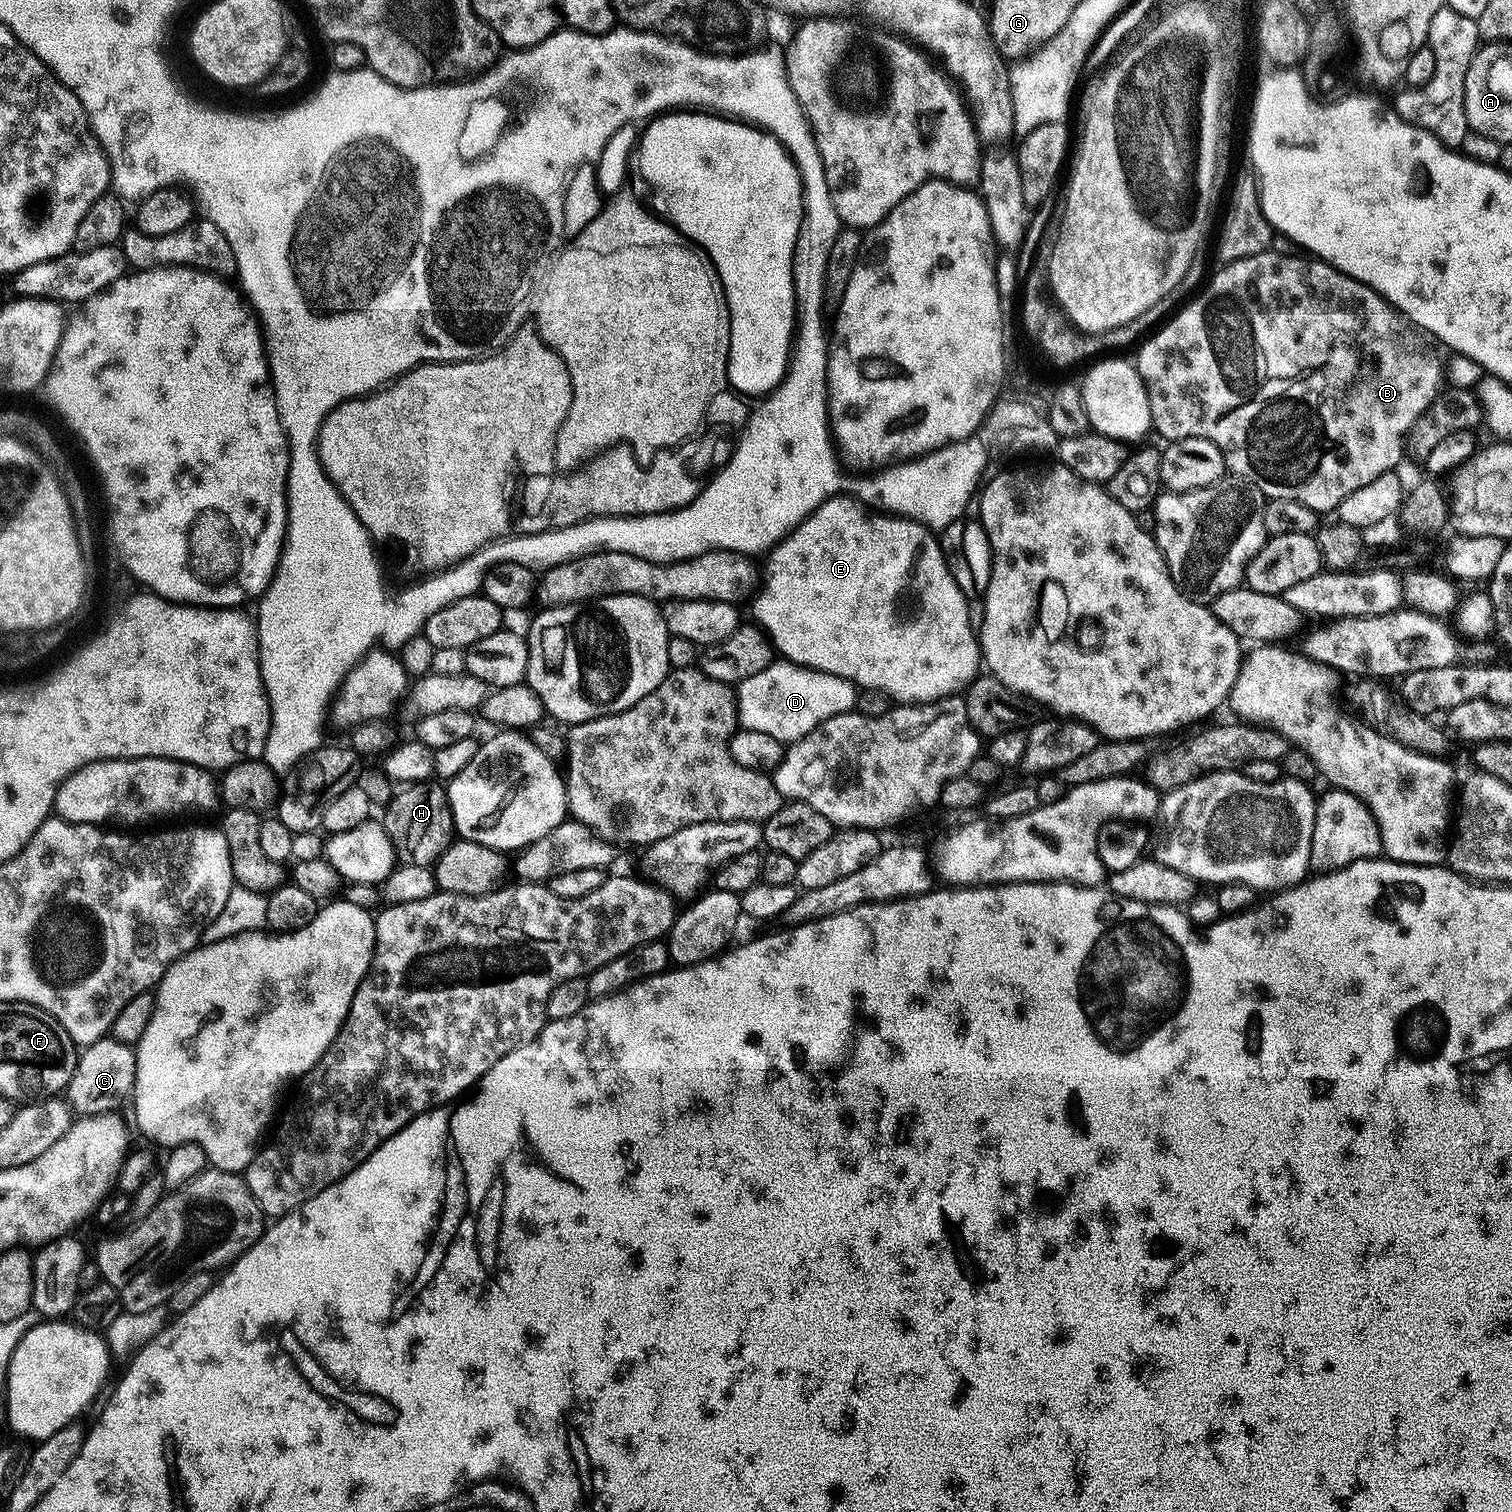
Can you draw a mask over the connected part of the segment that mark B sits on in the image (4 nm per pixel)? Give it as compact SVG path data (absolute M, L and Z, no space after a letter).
M1276 251L1254 254L1250 258L1220 266L1213 274L1212 281L1210 276L1203 285L1204 293L1201 296L1193 295L1171 319L1161 323L1139 345L1140 353L1134 356L1134 363L1148 391L1155 435L1165 436L1168 442L1182 438L1206 438L1224 451L1225 469L1235 479L1258 486L1258 490L1262 490L1268 500L1290 498L1294 502L1302 502L1302 506L1310 506L1310 510L1317 514L1335 513L1346 494L1354 494L1354 490L1374 482L1378 474L1386 474L1401 467L1400 459L1406 456L1406 441L1412 433L1412 427L1422 418L1422 414L1426 414L1426 410L1440 397L1445 387L1446 349L1435 336L1429 336L1412 321L1401 316L1370 286L1342 274L1324 260L1309 258L1304 254L1287 256L1284 252Z

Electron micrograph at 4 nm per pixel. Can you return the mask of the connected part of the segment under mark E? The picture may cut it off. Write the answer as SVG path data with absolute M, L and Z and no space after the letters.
M851 494L831 496L822 506L813 510L807 518L797 526L786 539L780 541L767 553L764 568L762 564L762 583L758 591L751 597L752 616L773 649L780 652L789 664L797 664L802 668L813 668L818 672L832 674L838 678L846 678L856 685L857 689L873 688L886 690L894 702L907 706L910 704L932 704L936 700L945 700L947 696L963 693L968 685L976 679L982 668L980 641L972 616L968 613L970 601L962 594L960 583L950 574L948 558L944 555L941 541L936 541L937 533L924 524L908 520L905 516L893 516L879 510L873 510L867 504L857 500Z

